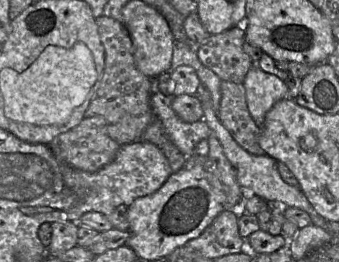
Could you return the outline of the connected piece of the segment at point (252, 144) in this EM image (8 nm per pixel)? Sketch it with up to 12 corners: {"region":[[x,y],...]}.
{"region":[[222,80],[220,122],[247,152],[266,154],[244,85]]}

